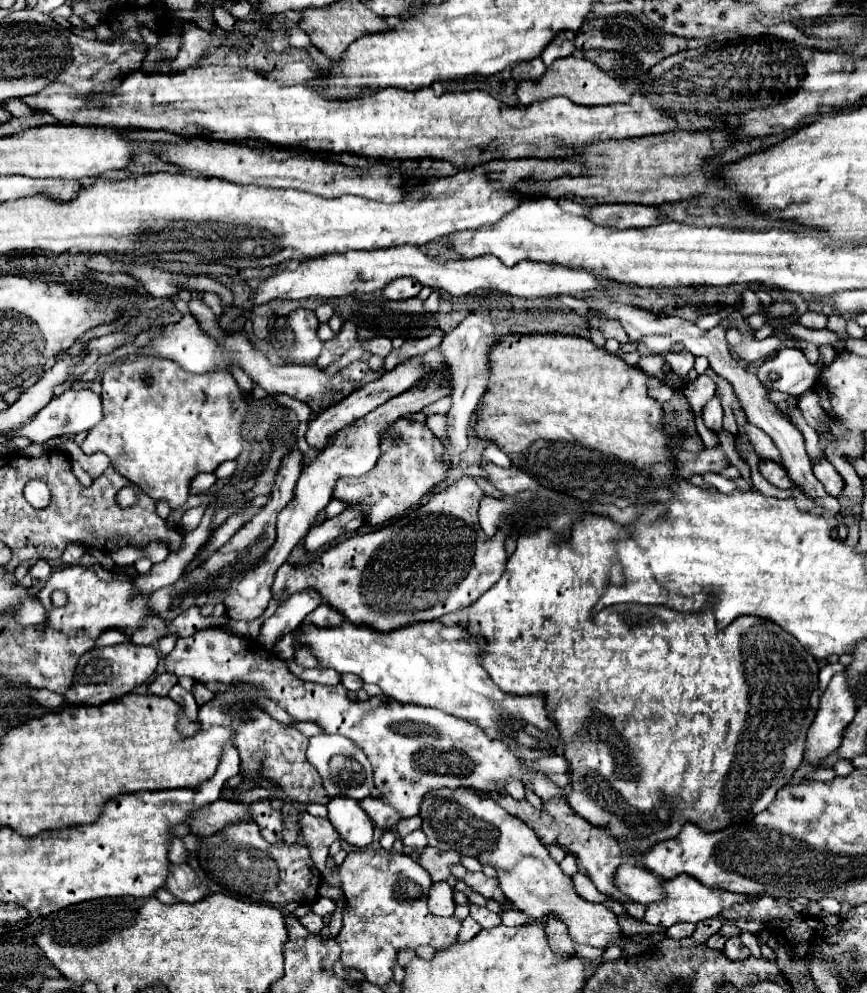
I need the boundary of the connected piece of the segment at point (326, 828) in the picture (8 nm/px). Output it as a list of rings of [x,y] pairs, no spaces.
[[[300,813],[300,825],[302,835],[306,839],[306,847],[310,849],[312,861],[321,875],[336,887],[340,887],[340,881],[336,872],[329,866],[329,847],[334,841],[340,841],[340,835],[336,829],[332,829],[332,823],[322,817],[312,817],[310,813]]]

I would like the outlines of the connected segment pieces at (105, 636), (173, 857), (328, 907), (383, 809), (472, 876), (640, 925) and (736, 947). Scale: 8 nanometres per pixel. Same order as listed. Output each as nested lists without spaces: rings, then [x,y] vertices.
[[[108,629],[108,631],[104,631],[98,639],[96,639],[96,649],[100,649],[100,647],[108,647],[108,645],[120,645],[120,643],[126,643],[126,641],[130,641],[130,637],[128,635],[124,635],[122,631],[118,631],[118,629]]]
[[[170,837],[170,847],[168,847],[168,859],[170,863],[186,863],[186,849],[182,847],[182,839]]]
[[[318,897],[318,899],[312,903],[312,911],[314,911],[316,915],[320,915],[320,917],[332,915],[334,909],[336,909],[336,903],[334,903],[334,899],[328,899],[328,897]]]
[[[366,797],[366,799],[362,799],[360,807],[374,821],[374,825],[378,825],[380,829],[394,829],[396,823],[402,819],[396,813],[396,809],[392,809],[390,805],[386,805],[384,801],[380,801],[378,797]]]
[[[468,871],[464,877],[465,878],[462,879],[462,881],[464,881],[468,887],[473,888],[487,900],[493,899],[493,891],[495,888],[494,879],[488,879],[488,877],[482,875],[482,873],[470,873],[470,871]]]
[[[618,917],[620,919],[620,927],[626,935],[640,935],[640,933],[652,933],[650,925],[644,921],[636,921],[632,917]]]
[[[730,937],[730,939],[726,941],[724,955],[726,955],[728,959],[748,959],[748,957],[750,957],[750,951],[742,945],[740,937]]]

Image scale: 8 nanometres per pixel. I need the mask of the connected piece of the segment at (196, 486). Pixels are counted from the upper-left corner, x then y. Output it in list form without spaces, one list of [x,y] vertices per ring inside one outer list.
[[[199,473],[190,485],[190,493],[197,495],[202,491],[208,490],[217,482],[217,477],[214,473]]]

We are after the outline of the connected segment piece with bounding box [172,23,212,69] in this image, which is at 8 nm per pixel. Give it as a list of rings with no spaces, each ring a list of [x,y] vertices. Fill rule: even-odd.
[[[194,23],[184,25],[184,31],[182,31],[182,49],[180,49],[178,57],[172,63],[178,69],[186,69],[186,67],[194,65],[196,59],[200,59],[206,53],[210,43],[212,43],[212,35],[208,31],[200,29]]]

